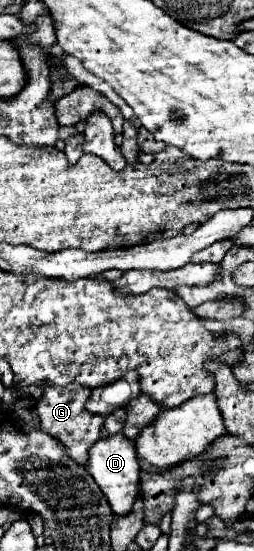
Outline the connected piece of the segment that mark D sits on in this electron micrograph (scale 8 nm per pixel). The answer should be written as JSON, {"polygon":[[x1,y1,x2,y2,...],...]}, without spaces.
{"polygon":[[124,434,106,436,96,440,88,450,88,464,86,464,90,476,96,480,104,496,108,498,108,504,114,514,124,516,130,512,136,496,138,496,138,482,140,482,140,466,136,462,134,442,128,440]]}

